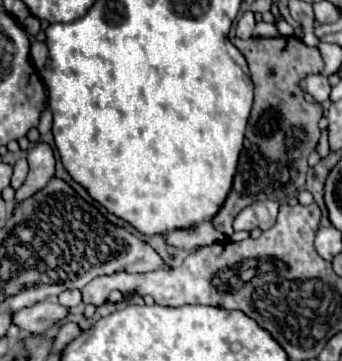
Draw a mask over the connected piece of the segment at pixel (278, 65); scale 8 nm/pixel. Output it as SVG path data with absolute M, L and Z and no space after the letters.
M230 37L230 41L246 57L254 81L254 107L246 127L244 149L238 161L238 171L232 183L232 191L222 207L222 211L212 219L212 225L226 237L234 233L234 217L260 199L284 201L296 195L306 181L308 155L318 145L320 129L318 121L322 117L322 105L308 101L302 95L300 79L308 73L320 73L324 69L324 59L316 47L304 45L298 37Z

